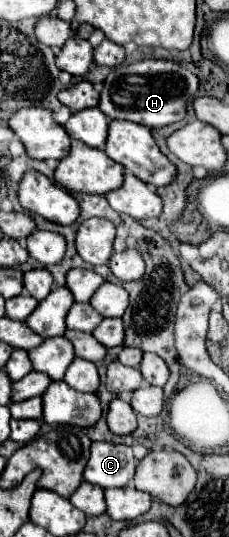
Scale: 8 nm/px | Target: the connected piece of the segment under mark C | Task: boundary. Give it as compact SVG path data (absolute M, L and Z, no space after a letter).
M92 442L90 460L84 468L84 480L100 488L122 488L134 478L136 458L124 444Z

